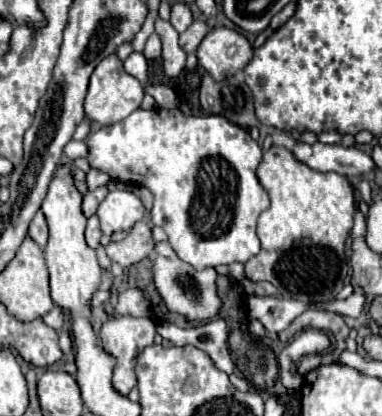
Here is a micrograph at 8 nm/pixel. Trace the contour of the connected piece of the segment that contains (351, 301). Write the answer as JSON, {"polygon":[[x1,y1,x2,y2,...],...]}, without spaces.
{"polygon":[[353,293,353,295,351,295,349,299,345,299,345,301,321,303,321,305,317,305,317,309,331,309,331,311,341,313,341,315,359,317,359,313,363,311,363,303,365,303,365,295,363,295,363,293]]}

